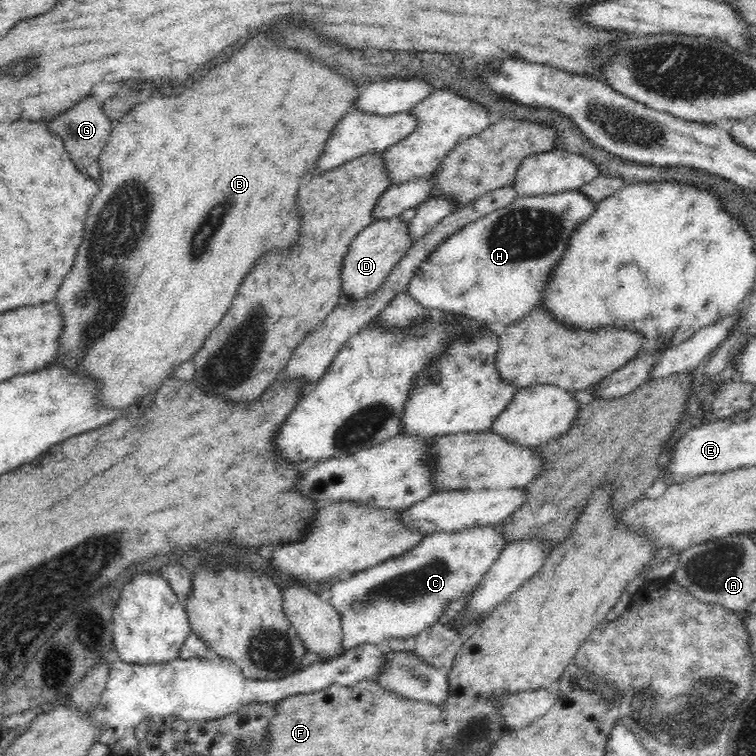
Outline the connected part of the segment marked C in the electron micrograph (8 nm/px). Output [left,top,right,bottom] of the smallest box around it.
[328,525,508,650]

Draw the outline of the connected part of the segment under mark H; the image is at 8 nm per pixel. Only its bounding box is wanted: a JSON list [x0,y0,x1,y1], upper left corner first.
[407,190,596,327]

